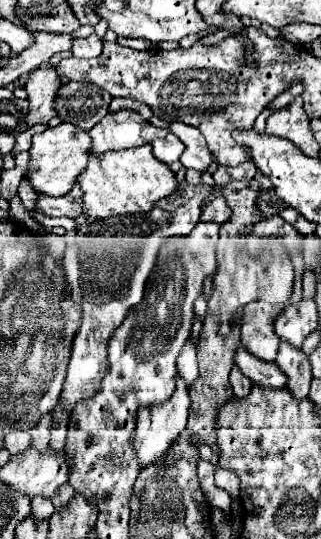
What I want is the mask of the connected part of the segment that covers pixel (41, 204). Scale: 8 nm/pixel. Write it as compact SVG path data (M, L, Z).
M80 185L72 187L64 197L48 197L38 193L38 201L36 201L36 209L48 217L70 217L76 219L78 215L82 215L82 191Z

